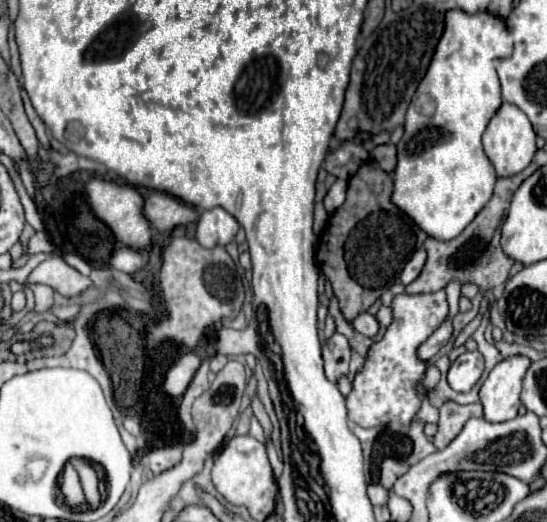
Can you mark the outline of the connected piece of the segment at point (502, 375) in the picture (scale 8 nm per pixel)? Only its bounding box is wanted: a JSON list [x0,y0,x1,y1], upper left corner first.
[481,356,529,422]

